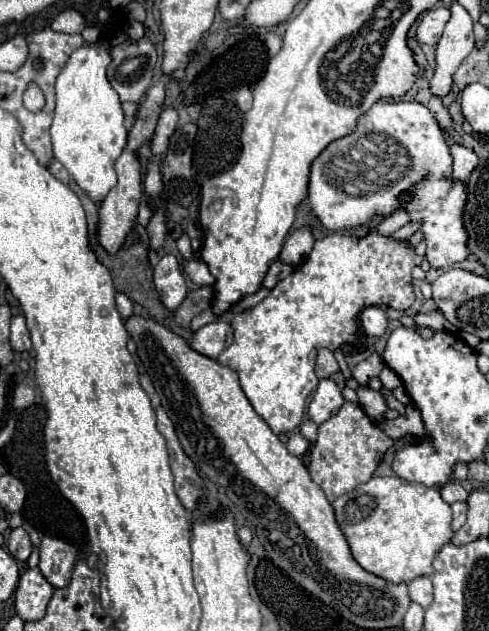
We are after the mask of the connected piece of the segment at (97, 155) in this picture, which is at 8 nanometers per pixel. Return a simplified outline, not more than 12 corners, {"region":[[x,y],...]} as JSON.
{"region":[[107,46],[57,78],[55,158],[97,204],[127,144]]}

